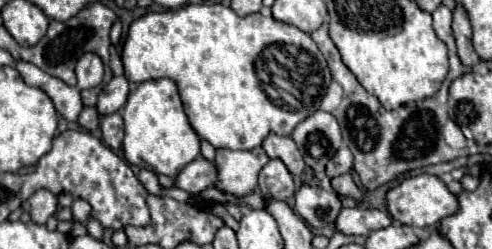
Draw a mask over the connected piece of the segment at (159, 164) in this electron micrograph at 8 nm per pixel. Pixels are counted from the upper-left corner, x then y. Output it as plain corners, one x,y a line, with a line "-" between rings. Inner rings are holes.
168,78
148,80
128,96
122,110
124,118
124,158
130,164
142,160
156,174
174,176
182,166
192,162
200,154
200,138
190,126
176,84

